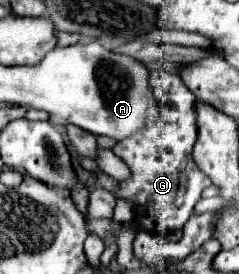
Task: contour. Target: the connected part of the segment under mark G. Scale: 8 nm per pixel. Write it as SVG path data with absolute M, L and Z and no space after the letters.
M152 71L150 75L154 97L160 105L160 117L154 123L146 123L136 135L118 141L114 145L114 153L130 167L132 177L124 183L118 183L118 195L136 203L138 213L138 227L150 229L150 223L160 223L164 229L174 231L182 229L184 223L190 219L194 205L200 199L200 193L210 185L210 179L192 163L192 147L198 139L198 127L196 127L196 97L188 87L184 87L184 81L178 75L168 75L166 71Z

